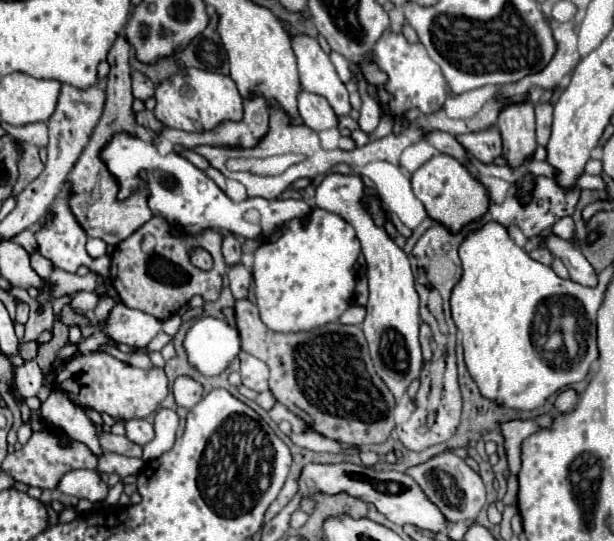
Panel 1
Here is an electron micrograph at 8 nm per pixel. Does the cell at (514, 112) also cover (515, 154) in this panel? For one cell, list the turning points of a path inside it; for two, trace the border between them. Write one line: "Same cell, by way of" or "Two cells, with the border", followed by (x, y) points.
Same cell, by way of (516, 126)

